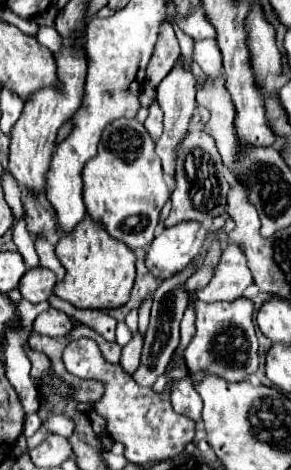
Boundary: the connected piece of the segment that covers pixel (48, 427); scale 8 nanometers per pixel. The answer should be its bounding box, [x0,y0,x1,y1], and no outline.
[27,416,73,450]

